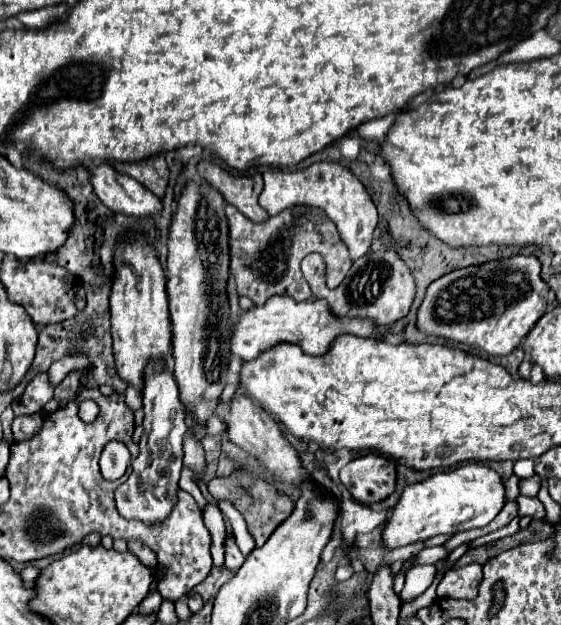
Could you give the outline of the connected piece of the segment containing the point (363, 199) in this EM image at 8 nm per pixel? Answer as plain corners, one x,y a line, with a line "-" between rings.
316,162
296,172
282,170
264,172
264,190
260,194
260,206
270,216
274,216
296,204
322,208
328,214
328,218
338,226
340,238
346,242
352,260
358,260
370,250
372,232
378,224
378,212
364,184
348,168
340,166
338,162

